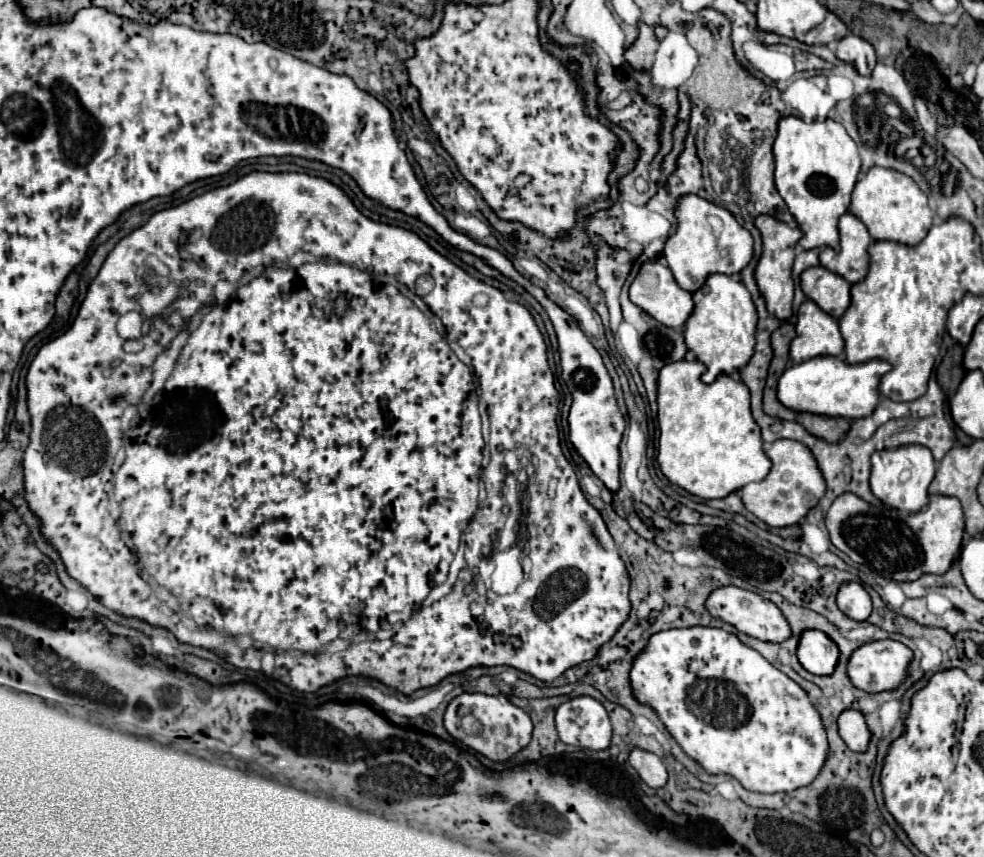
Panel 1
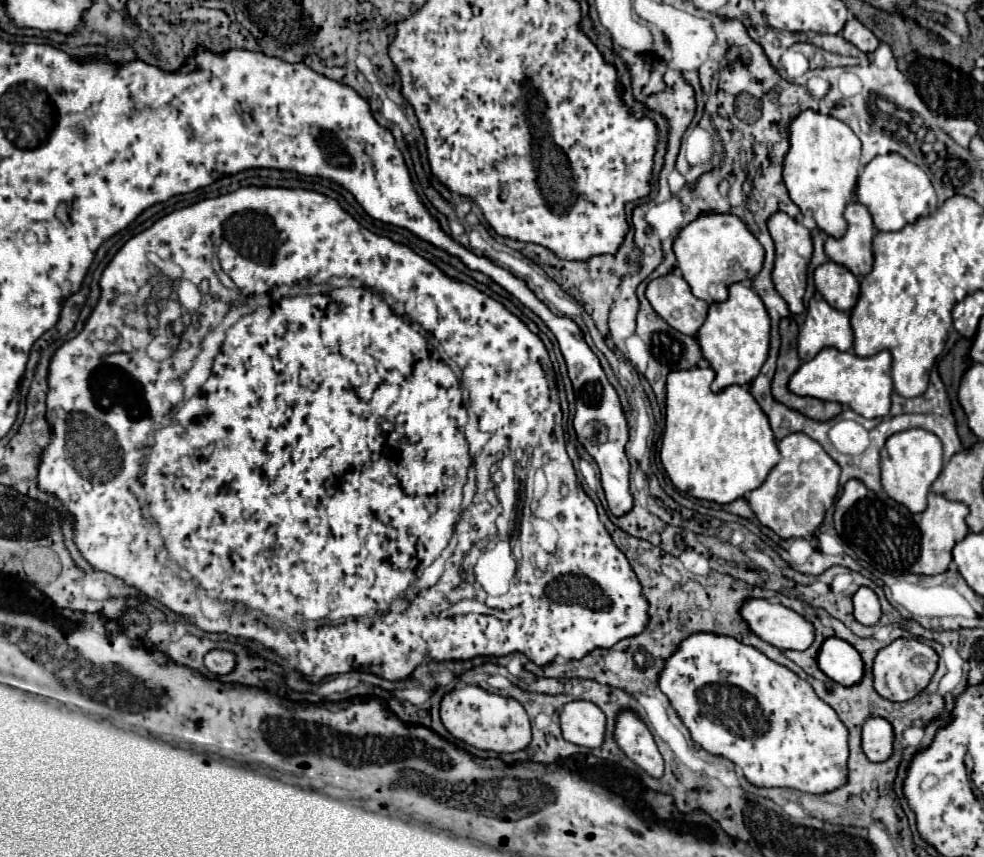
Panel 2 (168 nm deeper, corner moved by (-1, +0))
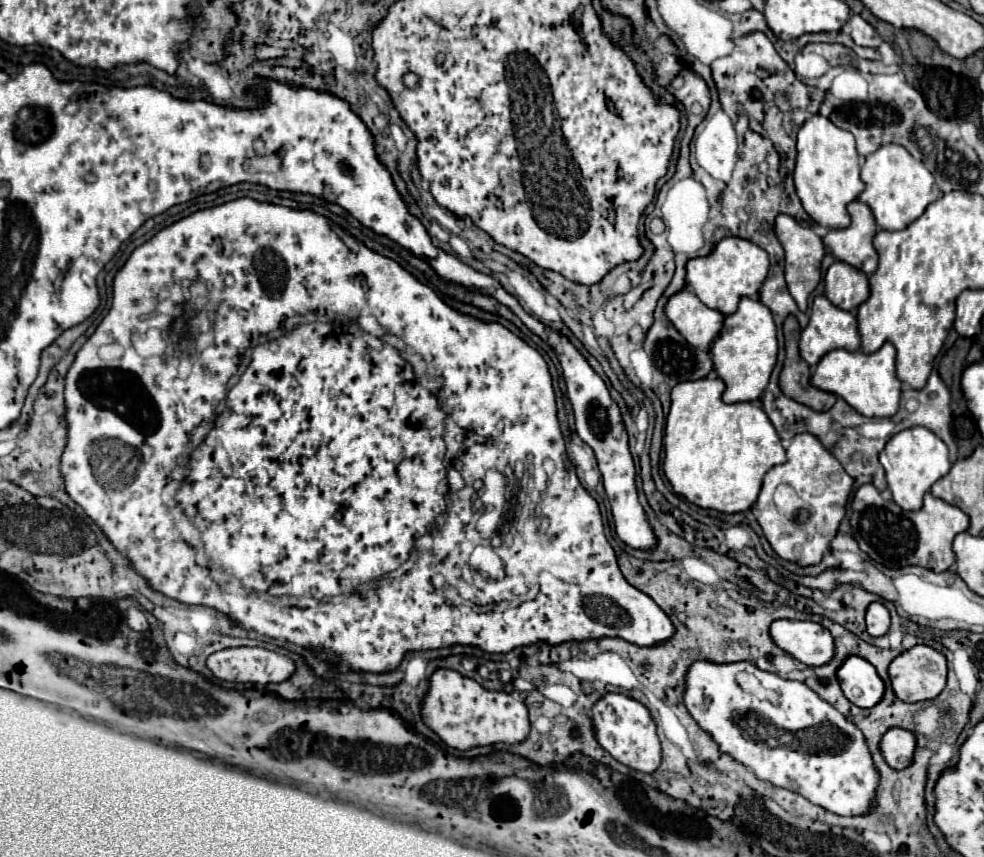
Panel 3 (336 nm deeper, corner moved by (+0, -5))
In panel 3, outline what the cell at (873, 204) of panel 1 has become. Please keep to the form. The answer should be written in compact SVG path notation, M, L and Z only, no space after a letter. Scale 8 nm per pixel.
M882 146L874 154L866 156L860 178L866 188L858 200L868 204L876 218L876 224L882 230L890 232L904 230L926 210L926 206L942 196L934 182L934 176L918 160L914 160L908 150L902 150L902 146Z

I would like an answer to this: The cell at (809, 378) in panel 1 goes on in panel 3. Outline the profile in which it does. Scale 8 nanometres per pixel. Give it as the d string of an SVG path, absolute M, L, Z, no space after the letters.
M886 342L874 354L832 350L826 356L822 356L820 362L816 364L810 376L810 386L836 394L866 418L890 418L898 410L900 392L902 392L900 390L902 384L896 378L894 362L896 362L896 348L890 342Z

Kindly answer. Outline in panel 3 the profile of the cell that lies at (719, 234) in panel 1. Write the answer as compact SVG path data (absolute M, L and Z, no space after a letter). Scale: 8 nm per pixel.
M726 236L706 256L698 256L686 262L686 286L708 308L714 308L722 314L732 314L742 296L752 298L758 294L768 268L768 254L760 246L738 236Z

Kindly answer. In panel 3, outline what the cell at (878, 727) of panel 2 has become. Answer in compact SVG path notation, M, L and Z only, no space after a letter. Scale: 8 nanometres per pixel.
M890 728L880 740L880 752L890 768L906 768L912 762L916 738L912 732L902 728Z

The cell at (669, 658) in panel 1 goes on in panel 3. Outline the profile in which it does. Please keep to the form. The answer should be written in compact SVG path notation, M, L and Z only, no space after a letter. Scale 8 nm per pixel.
M696 660L686 672L682 700L696 724L718 744L718 750L750 768L756 778L798 792L812 804L834 814L858 816L870 810L878 786L878 772L874 770L862 732L806 684L798 680L784 680L778 674L760 670L754 662L746 660L726 664Z

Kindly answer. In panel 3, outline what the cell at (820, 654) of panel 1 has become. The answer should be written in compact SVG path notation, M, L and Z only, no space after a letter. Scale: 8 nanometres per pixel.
M848 656L840 664L836 676L838 676L844 696L852 704L856 704L860 708L870 708L882 700L884 682L876 674L874 666L870 662L866 662L864 658Z

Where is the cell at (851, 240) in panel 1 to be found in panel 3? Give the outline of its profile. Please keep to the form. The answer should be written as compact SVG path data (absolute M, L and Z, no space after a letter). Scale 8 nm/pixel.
M858 200L848 206L848 214L852 224L846 230L828 232L822 238L824 246L830 248L836 260L850 264L864 274L872 274L878 268L878 254L872 246L872 238L878 232L874 214L866 204Z

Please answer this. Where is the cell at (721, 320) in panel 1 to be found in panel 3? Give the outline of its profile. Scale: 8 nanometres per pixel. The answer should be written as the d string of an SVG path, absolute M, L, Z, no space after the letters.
M744 296L738 304L738 310L734 314L724 316L722 330L712 342L710 354L718 378L722 378L726 384L726 390L722 394L722 400L726 404L758 400L768 384L768 378L778 358L776 326L772 312L760 300Z

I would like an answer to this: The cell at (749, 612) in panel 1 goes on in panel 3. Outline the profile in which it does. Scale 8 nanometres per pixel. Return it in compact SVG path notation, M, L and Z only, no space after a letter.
M774 620L770 636L778 648L806 666L822 666L834 654L830 632L816 622L802 620Z

